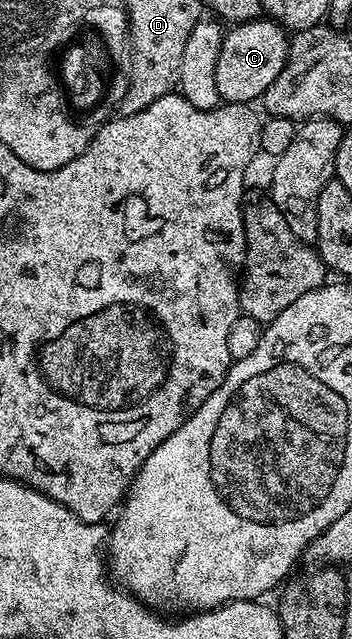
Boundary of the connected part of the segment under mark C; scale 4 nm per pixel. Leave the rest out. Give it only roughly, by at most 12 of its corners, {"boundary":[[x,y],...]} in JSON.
{"boundary":[[233,25],[216,58],[228,104],[257,101],[284,70],[287,29]]}

